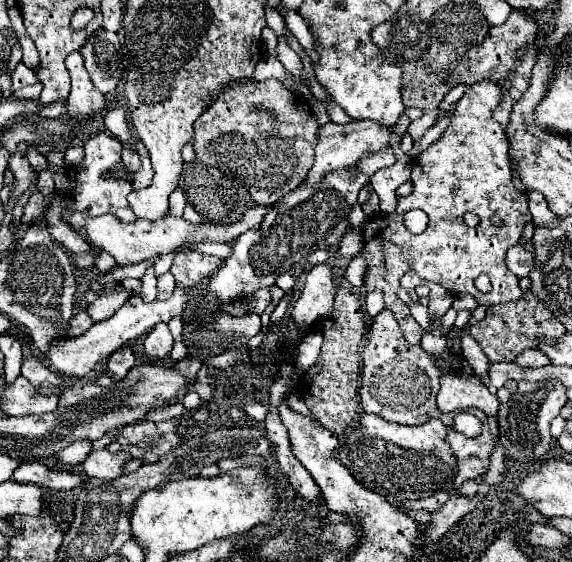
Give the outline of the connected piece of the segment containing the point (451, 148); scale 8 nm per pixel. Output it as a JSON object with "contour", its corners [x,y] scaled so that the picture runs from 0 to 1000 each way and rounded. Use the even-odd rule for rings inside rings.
{"contour":[[[843,142],[801,178],[797,199],[773,242],[748,260],[720,288],[720,345],[696,352],[689,381],[661,381],[643,391],[636,406],[636,456],[643,459],[640,477],[640,516],[668,516],[675,548],[692,559],[692,569],[717,612],[731,612],[738,584],[717,562],[717,548],[696,534],[692,516],[699,495],[713,484],[720,466],[724,484],[769,505],[783,523],[825,523],[839,541],[878,541],[909,534],[913,520],[906,495],[885,477],[885,445],[899,438],[930,381],[923,374],[920,345],[906,342],[895,327],[895,302],[888,285],[888,246],[881,228],[860,210],[864,196],[878,185],[881,164],[860,142]],[[734,370],[748,381],[748,406],[727,420],[710,409],[706,381]],[[829,377],[839,384],[839,399],[818,406],[811,381]],[[860,388],[874,388],[878,402],[864,399]],[[850,484],[860,502],[860,520],[846,523],[829,509],[829,498]]]}

